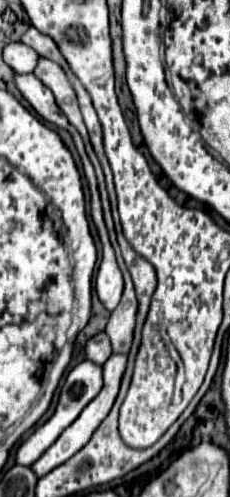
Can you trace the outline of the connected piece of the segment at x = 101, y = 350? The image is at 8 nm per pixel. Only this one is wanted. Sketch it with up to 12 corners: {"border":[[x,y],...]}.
{"border":[[104,333],[88,339],[84,347],[88,361],[104,365],[112,355]]}

